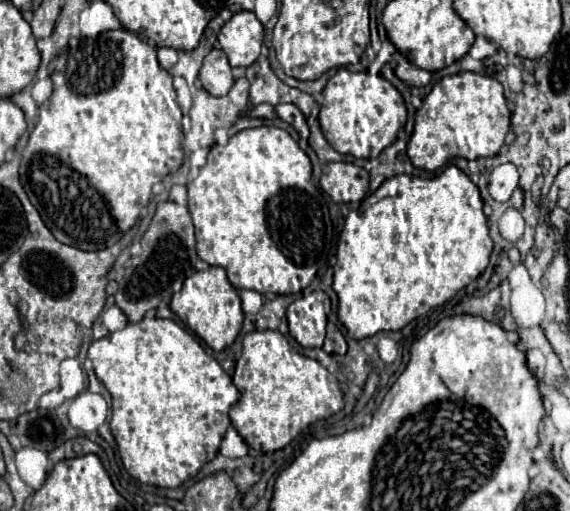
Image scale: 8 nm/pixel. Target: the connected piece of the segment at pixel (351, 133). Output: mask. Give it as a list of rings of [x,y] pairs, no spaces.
[[[340,69],[334,77],[328,79],[324,91],[324,103],[320,107],[320,127],[326,141],[338,151],[352,157],[374,159],[394,143],[398,129],[404,127],[407,120],[407,109],[402,95],[394,85],[382,75],[370,75],[366,71],[354,73]]]

